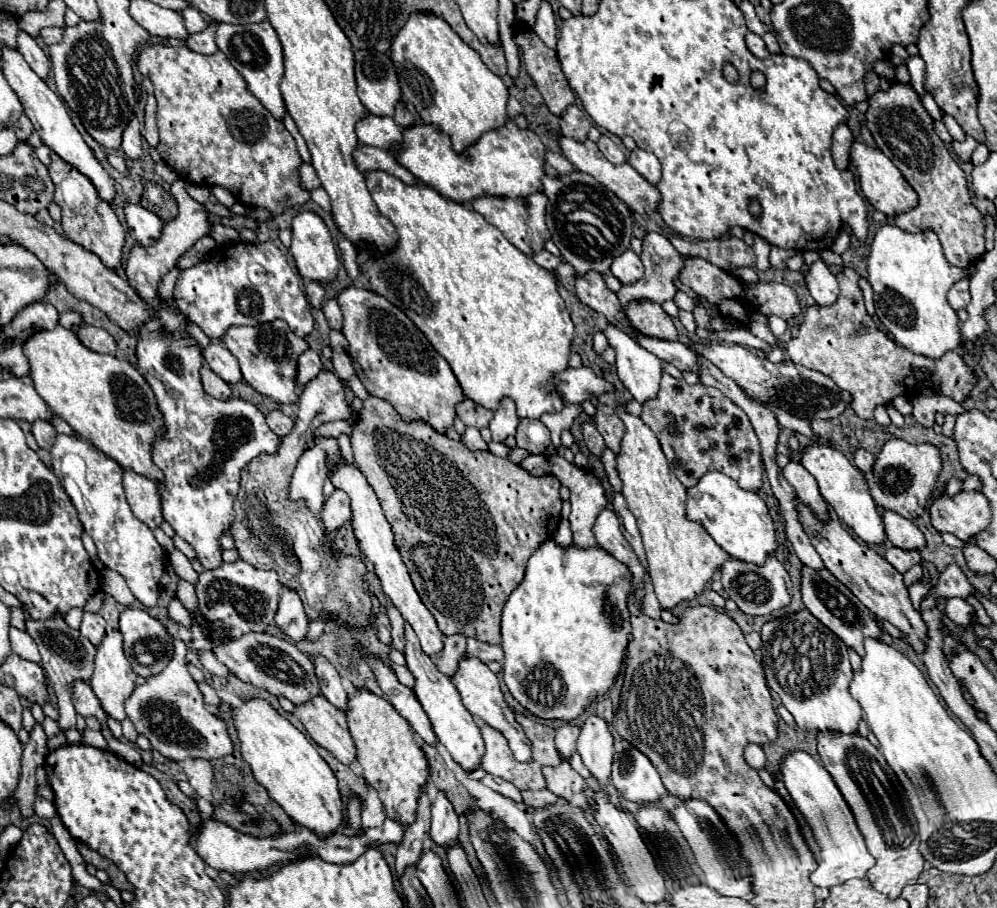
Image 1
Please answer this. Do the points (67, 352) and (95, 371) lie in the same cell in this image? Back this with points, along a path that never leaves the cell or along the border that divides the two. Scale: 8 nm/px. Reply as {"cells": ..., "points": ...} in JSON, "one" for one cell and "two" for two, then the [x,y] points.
{"cells":"one","points":[[82,363]]}

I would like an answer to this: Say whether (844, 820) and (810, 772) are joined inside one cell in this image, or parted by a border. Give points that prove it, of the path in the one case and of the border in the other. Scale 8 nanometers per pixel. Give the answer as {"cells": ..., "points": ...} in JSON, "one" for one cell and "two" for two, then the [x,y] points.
{"cells":"one","points":[[819,799]]}

